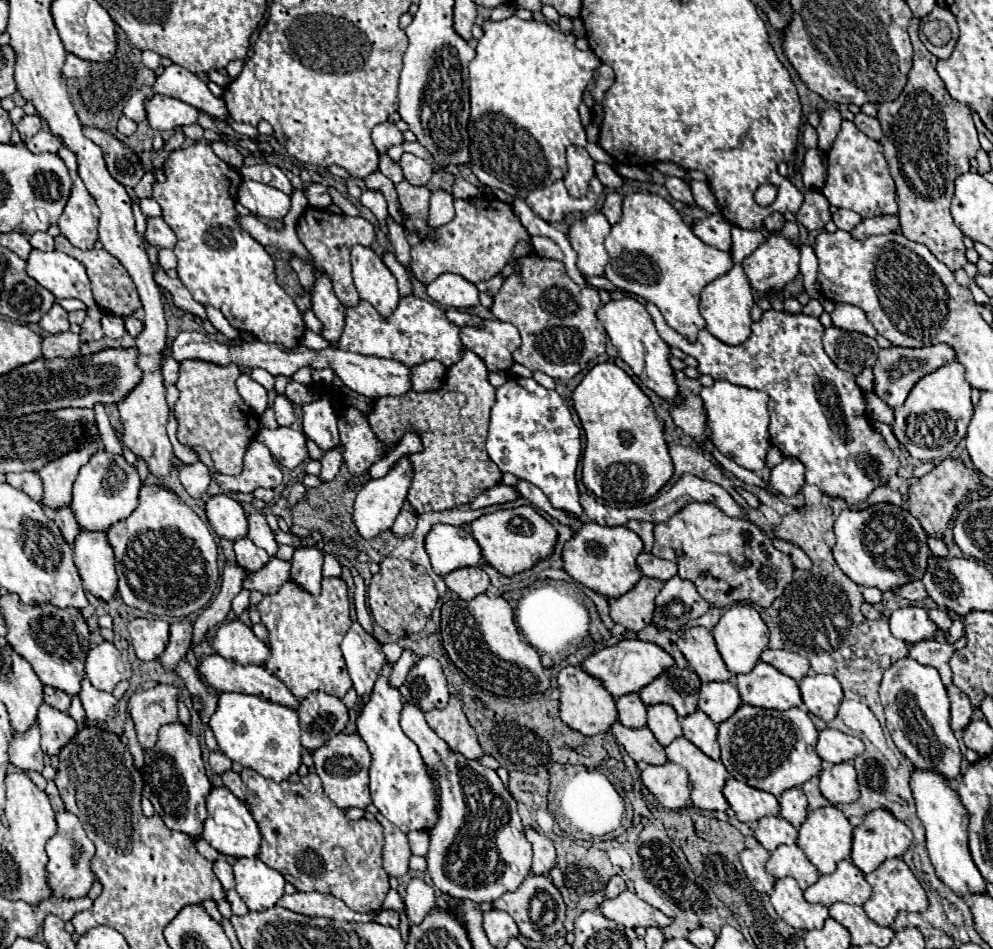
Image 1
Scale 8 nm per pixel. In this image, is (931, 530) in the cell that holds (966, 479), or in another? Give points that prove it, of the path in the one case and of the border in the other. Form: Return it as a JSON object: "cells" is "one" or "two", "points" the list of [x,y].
{"cells":"one","points":[[932,530]]}

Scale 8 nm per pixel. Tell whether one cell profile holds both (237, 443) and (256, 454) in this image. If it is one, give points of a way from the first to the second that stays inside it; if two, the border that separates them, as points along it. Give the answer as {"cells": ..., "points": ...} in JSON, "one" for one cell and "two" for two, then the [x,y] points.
{"cells":"two","points":[[206,452],[210,452],[212,462],[214,462],[218,472],[237,476],[243,470],[243,459],[246,450],[248,450],[248,446],[255,439]]}

